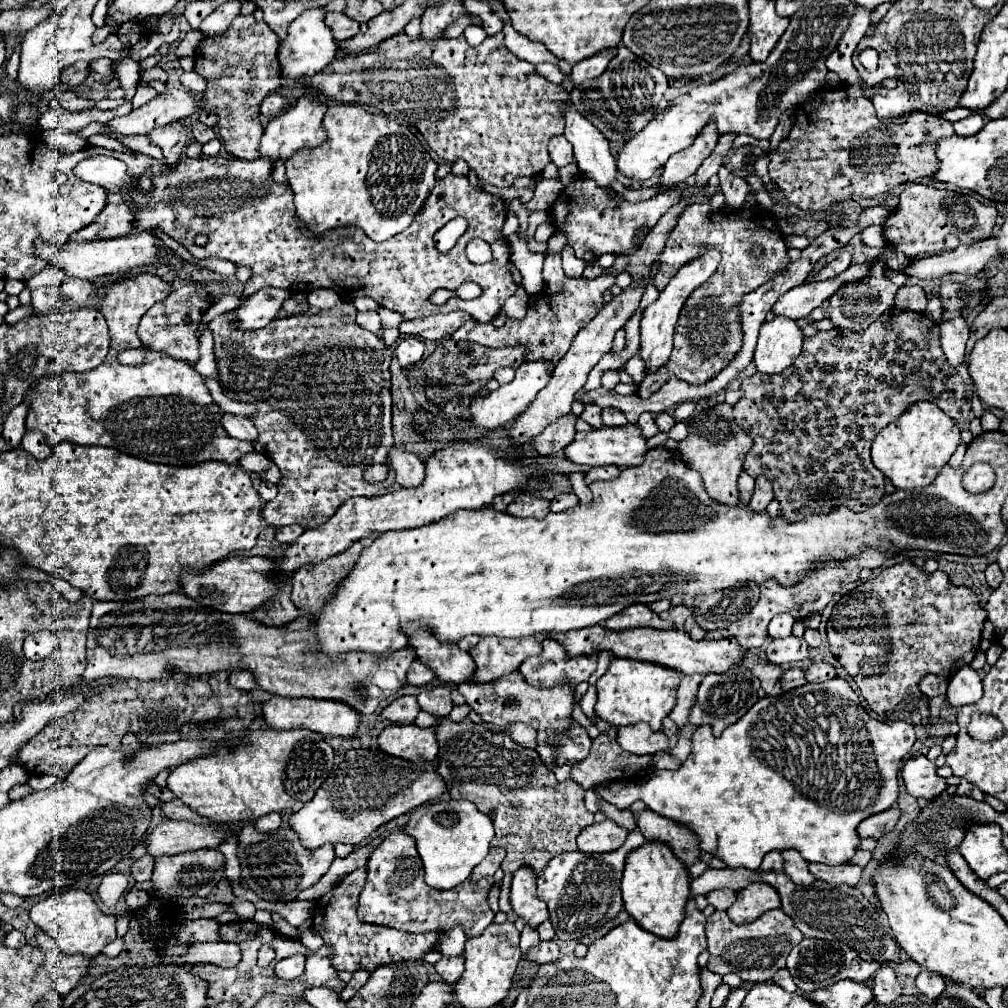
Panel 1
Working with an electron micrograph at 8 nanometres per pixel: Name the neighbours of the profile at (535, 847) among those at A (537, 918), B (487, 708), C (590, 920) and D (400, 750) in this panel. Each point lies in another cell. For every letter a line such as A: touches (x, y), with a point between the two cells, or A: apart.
A: touches (526, 867)
B: touches (542, 760)
C: touches (555, 856)
D: touches (436, 742)

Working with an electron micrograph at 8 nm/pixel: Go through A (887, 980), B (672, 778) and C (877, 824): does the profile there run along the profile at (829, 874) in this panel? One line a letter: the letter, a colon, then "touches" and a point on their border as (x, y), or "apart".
A: apart
B: touches (829, 864)
C: apart

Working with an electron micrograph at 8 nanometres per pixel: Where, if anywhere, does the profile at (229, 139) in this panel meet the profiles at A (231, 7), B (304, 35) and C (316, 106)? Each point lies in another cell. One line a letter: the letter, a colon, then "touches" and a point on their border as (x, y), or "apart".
A: touches (225, 32)
B: touches (278, 62)
C: touches (259, 142)

